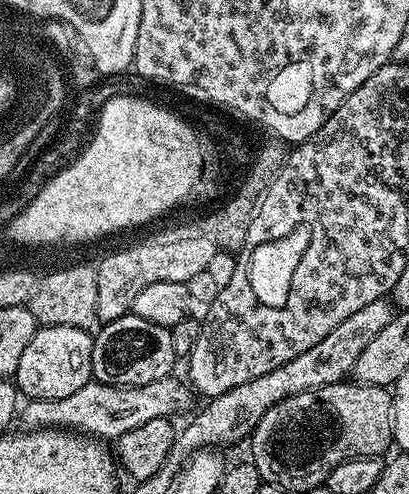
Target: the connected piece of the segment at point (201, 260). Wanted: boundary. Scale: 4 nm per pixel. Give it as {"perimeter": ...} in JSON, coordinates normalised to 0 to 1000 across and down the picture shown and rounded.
{"perimeter":[[[462,474],[443,486],[381,486],[374,494],[293,502],[286,510],[249,520],[244,534],[232,536],[240,555],[237,650],[262,652],[315,638],[330,597],[374,571],[460,575],[465,563],[474,563],[474,555],[494,555],[509,547],[531,506],[528,494],[501,478]]]}

